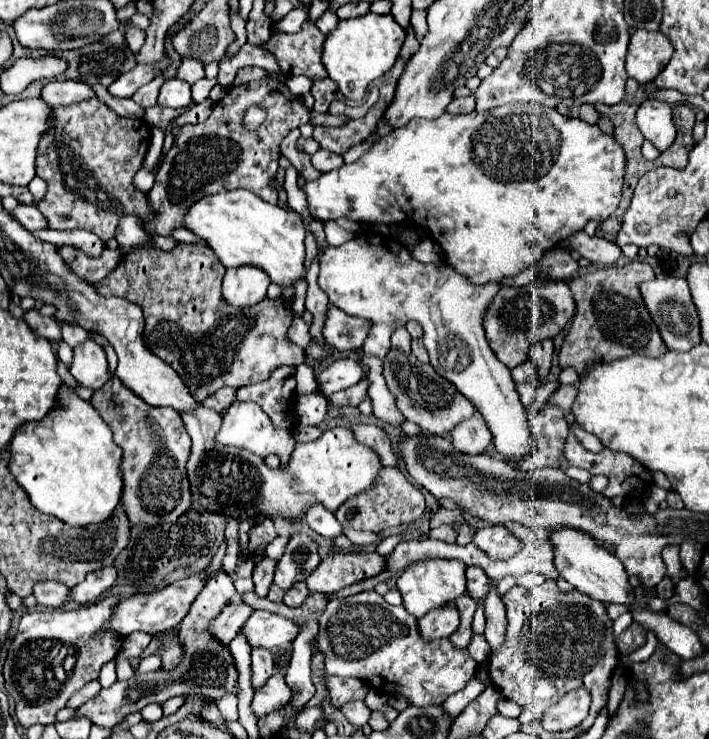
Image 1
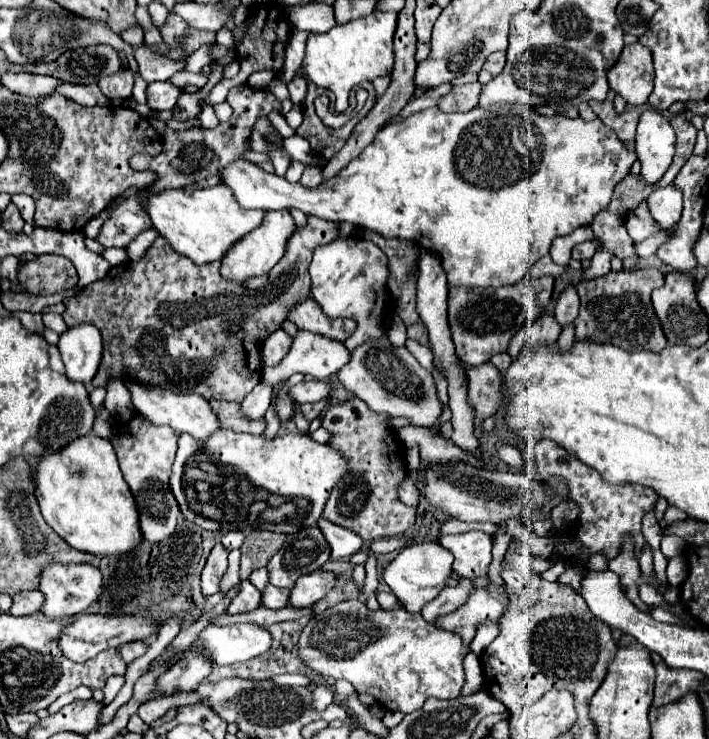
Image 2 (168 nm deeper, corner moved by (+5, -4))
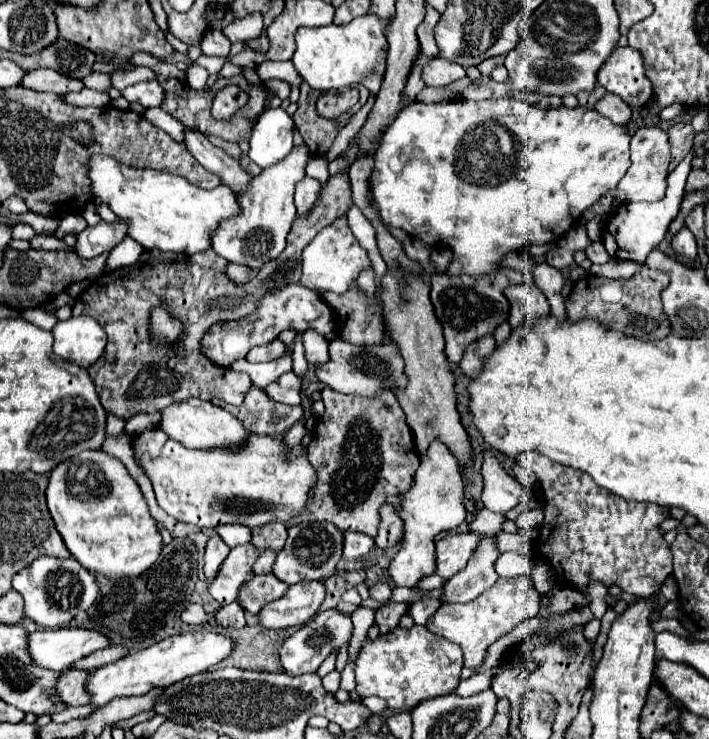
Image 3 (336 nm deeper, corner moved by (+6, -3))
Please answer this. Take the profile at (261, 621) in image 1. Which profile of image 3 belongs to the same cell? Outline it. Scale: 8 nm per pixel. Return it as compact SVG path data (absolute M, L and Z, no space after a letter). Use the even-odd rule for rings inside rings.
M207 628L165 638L135 654L127 654L125 658L113 664L93 670L87 686L87 690L91 692L91 704L95 708L101 708L103 702L109 702L115 696L139 696L149 692L155 686L169 686L183 678L207 672L211 666L231 656L235 648L237 648L237 642L231 636L225 636L221 632L213 632Z

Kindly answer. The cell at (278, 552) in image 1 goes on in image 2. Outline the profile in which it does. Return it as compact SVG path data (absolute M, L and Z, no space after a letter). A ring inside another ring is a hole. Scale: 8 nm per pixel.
M256 569L252 575L250 575L250 583L262 591L262 587L266 587L269 583L268 571L266 569Z

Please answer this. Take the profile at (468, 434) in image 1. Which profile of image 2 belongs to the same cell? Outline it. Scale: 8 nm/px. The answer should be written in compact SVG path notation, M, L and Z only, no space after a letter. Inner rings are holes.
M486 361L478 367L470 367L466 375L470 381L468 397L470 397L470 403L474 405L474 411L476 411L474 433L476 433L476 437L480 437L482 435L480 423L486 417L496 413L500 399L502 399L502 395L500 395L500 373L490 361Z

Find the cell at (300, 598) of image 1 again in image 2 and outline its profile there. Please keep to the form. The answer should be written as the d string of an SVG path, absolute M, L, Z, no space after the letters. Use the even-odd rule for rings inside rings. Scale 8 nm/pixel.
M268 583L266 589L262 591L262 605L268 609L282 609L288 605L288 595L290 589L278 589Z

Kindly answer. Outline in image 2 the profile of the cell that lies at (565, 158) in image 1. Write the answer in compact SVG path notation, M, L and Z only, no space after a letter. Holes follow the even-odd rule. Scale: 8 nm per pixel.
M496 103L490 107L474 107L466 113L444 113L438 107L430 107L418 113L408 115L406 119L400 119L398 123L390 123L384 129L378 131L376 139L362 151L358 159L354 159L346 169L342 169L336 177L330 181L320 183L316 189L306 189L300 183L288 183L284 177L278 177L274 173L262 171L258 165L248 163L248 161L234 161L228 163L228 167L222 169L222 183L232 189L236 201L244 209L300 209L306 215L316 215L320 219L330 219L330 221L346 221L356 227L364 227L370 231L380 233L386 239L398 237L398 239L408 239L416 241L422 247L430 247L436 251L442 259L442 267L448 275L448 285L452 287L504 287L504 285L514 285L518 283L530 267L544 255L548 255L548 249L556 237L570 235L574 229L590 225L592 219L608 207L612 199L612 191L622 181L628 173L632 163L636 161L636 153L632 149L626 149L626 145L616 137L616 133L604 125L600 119L594 121L584 121L580 117L570 119L564 115L538 115L532 107L526 105L512 105L512 103Z

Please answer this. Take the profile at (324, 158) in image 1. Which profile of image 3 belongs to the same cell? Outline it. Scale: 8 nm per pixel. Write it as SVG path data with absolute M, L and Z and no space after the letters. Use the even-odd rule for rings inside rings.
M305 176L295 190L295 206L297 206L297 214L307 214L313 208L313 202L317 200L317 194L321 190L321 184L315 178Z

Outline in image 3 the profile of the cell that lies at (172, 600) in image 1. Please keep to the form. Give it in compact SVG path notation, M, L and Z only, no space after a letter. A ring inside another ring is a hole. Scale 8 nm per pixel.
M47 628L29 634L29 654L49 670L65 670L109 644L111 640L105 634L85 628Z

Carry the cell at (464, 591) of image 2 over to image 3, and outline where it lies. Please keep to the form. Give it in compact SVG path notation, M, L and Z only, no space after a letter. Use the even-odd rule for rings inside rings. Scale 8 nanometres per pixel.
M485 536L481 540L481 546L475 550L475 556L469 560L467 568L445 582L441 602L445 604L471 602L489 586L493 586L495 580L499 578L493 568L497 556L499 552L495 550L493 536Z

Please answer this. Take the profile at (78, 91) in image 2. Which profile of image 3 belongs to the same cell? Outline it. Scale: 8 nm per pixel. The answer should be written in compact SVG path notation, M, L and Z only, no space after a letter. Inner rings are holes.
M31 70L25 74L25 82L21 82L21 86L27 86L31 90L37 92L53 92L53 94L69 94L69 92L81 92L85 86L81 80L73 80L69 76L57 74L55 70Z

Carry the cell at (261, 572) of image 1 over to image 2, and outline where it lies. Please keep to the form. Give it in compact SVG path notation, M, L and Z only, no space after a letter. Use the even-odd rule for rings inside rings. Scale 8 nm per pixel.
M242 581L240 585L240 593L232 599L230 607L226 611L230 613L246 613L246 611L254 611L260 607L260 591L250 583L250 581Z

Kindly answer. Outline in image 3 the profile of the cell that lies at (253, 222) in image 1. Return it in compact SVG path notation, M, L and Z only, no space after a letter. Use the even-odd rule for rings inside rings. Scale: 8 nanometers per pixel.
M93 156L89 176L95 202L107 202L119 218L127 220L129 236L147 250L159 248L187 256L199 254L211 248L213 234L219 230L223 220L241 214L237 196L227 186L203 190L181 176L159 170L135 170L109 156Z

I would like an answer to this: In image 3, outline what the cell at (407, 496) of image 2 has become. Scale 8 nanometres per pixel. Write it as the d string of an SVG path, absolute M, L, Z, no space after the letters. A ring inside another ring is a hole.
M388 503L381 507L380 516L379 534L375 536L375 544L379 548L395 546L403 538L403 521Z

